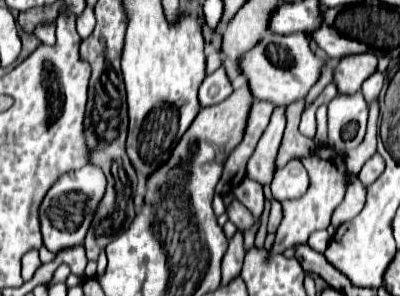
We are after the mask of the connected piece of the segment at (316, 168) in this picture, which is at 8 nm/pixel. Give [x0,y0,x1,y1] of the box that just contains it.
[272,146,348,252]

